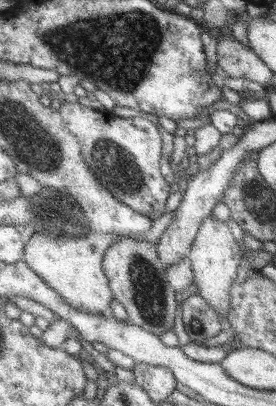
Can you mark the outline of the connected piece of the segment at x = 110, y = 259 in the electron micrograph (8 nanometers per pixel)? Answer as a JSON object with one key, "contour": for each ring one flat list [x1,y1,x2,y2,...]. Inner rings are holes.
{"contour":[[120,238,109,249,105,257,105,270,111,279,115,298,128,310,130,321,159,336,174,329,176,315,178,315,178,309,181,305,181,302,178,301,178,292,170,283,167,264,159,254,160,240,161,238,157,243,152,243,138,241,136,238]]}

